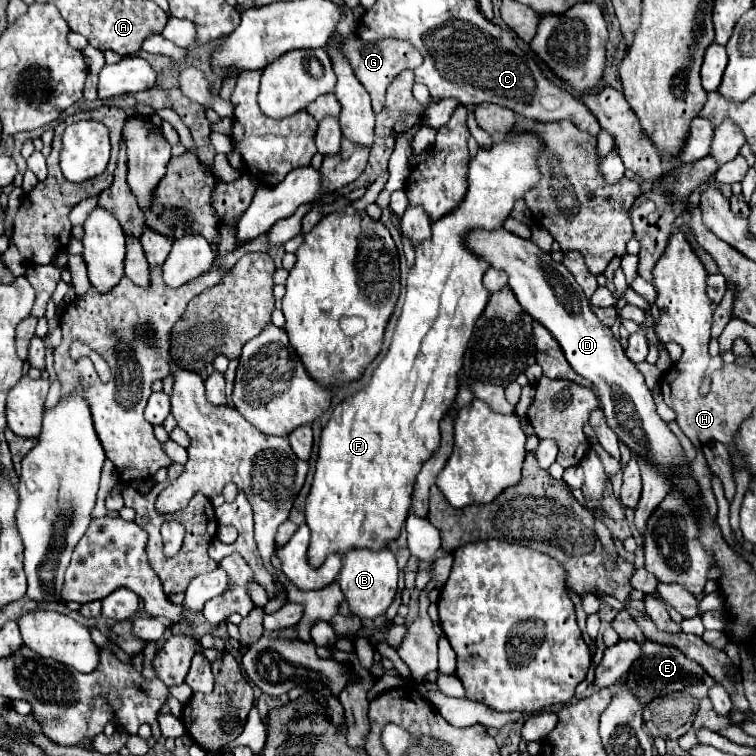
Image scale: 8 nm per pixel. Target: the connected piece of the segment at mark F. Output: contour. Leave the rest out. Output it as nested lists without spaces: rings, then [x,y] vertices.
[[[505,136],[489,150],[479,150],[479,154],[469,160],[469,190],[465,200],[455,212],[433,222],[433,238],[417,246],[415,268],[409,270],[407,278],[403,314],[397,322],[387,356],[375,368],[369,386],[353,398],[337,404],[323,428],[315,478],[305,500],[305,518],[311,528],[307,550],[309,566],[319,568],[329,554],[345,554],[353,548],[379,550],[399,536],[405,518],[409,516],[415,478],[425,460],[439,448],[439,422],[455,400],[459,370],[463,366],[463,354],[473,324],[489,300],[489,292],[481,282],[489,264],[465,248],[465,234],[473,228],[495,230],[503,226],[515,200],[523,198],[523,194],[539,182],[537,152],[541,152],[541,142],[535,136]]]

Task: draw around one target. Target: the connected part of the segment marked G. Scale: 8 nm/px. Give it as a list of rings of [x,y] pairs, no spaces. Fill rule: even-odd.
[[[347,38],[341,42],[343,44],[343,54],[345,58],[351,62],[353,74],[357,76],[357,80],[365,86],[365,90],[371,96],[373,102],[373,112],[381,112],[383,104],[385,104],[385,92],[387,86],[395,80],[395,76],[403,70],[413,70],[417,68],[423,58],[419,56],[419,52],[415,52],[415,48],[411,48],[411,44],[403,42],[403,40],[379,40],[379,42],[365,42],[361,38]]]

